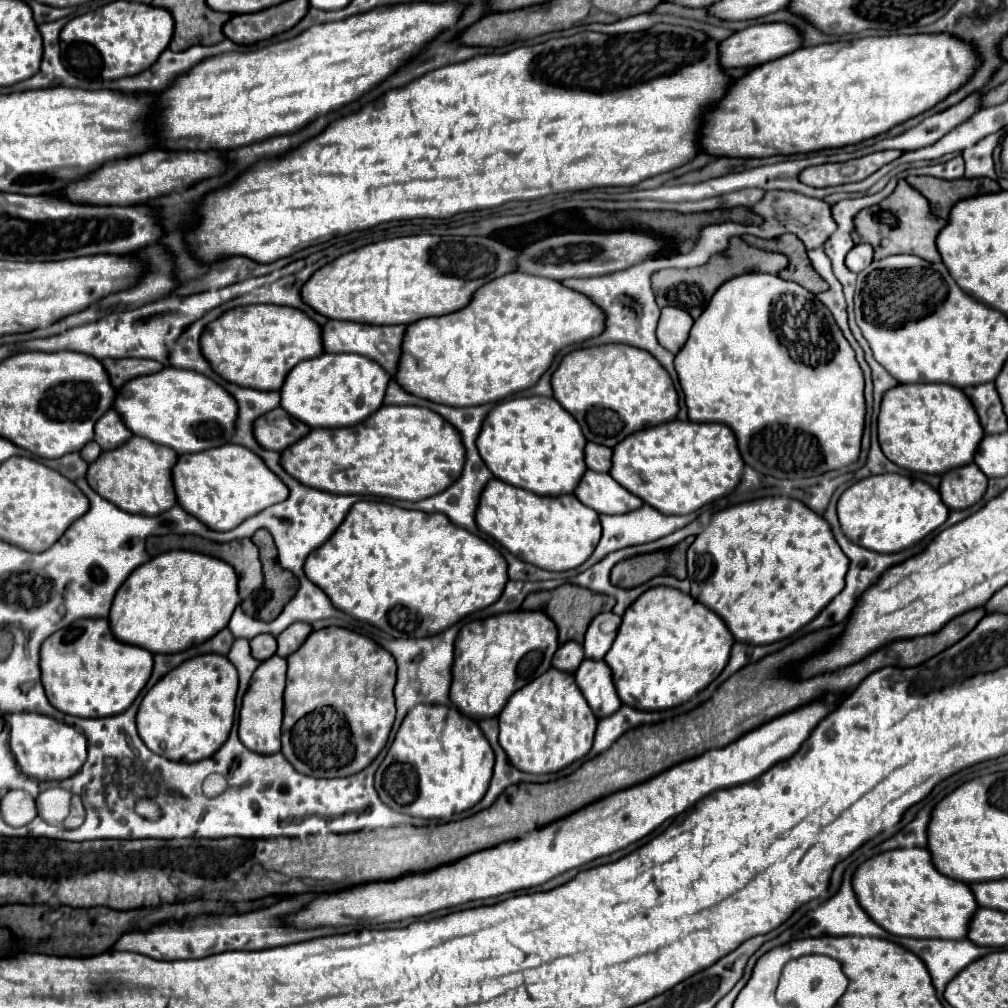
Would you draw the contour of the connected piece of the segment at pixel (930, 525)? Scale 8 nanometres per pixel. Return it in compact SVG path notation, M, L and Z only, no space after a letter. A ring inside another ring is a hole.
M871 475L851 485L837 503L837 515L845 537L875 553L899 553L913 547L947 521L949 509L937 489L921 479L903 475Z

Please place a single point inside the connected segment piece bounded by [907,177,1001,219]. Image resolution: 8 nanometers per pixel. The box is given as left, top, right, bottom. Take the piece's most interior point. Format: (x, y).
(942, 195)

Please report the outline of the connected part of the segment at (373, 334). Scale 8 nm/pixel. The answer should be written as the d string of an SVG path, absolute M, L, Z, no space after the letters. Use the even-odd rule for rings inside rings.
M329 321L323 325L323 349L325 353L357 353L379 363L391 377L397 375L401 361L401 347L407 325L367 325L355 321Z

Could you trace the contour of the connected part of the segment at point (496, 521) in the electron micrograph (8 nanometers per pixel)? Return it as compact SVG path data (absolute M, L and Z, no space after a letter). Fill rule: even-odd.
M489 481L483 489L477 515L477 527L493 537L521 561L547 571L567 571L583 565L601 539L599 515L583 505L575 495L569 497L533 497L525 489L513 489L505 481Z

